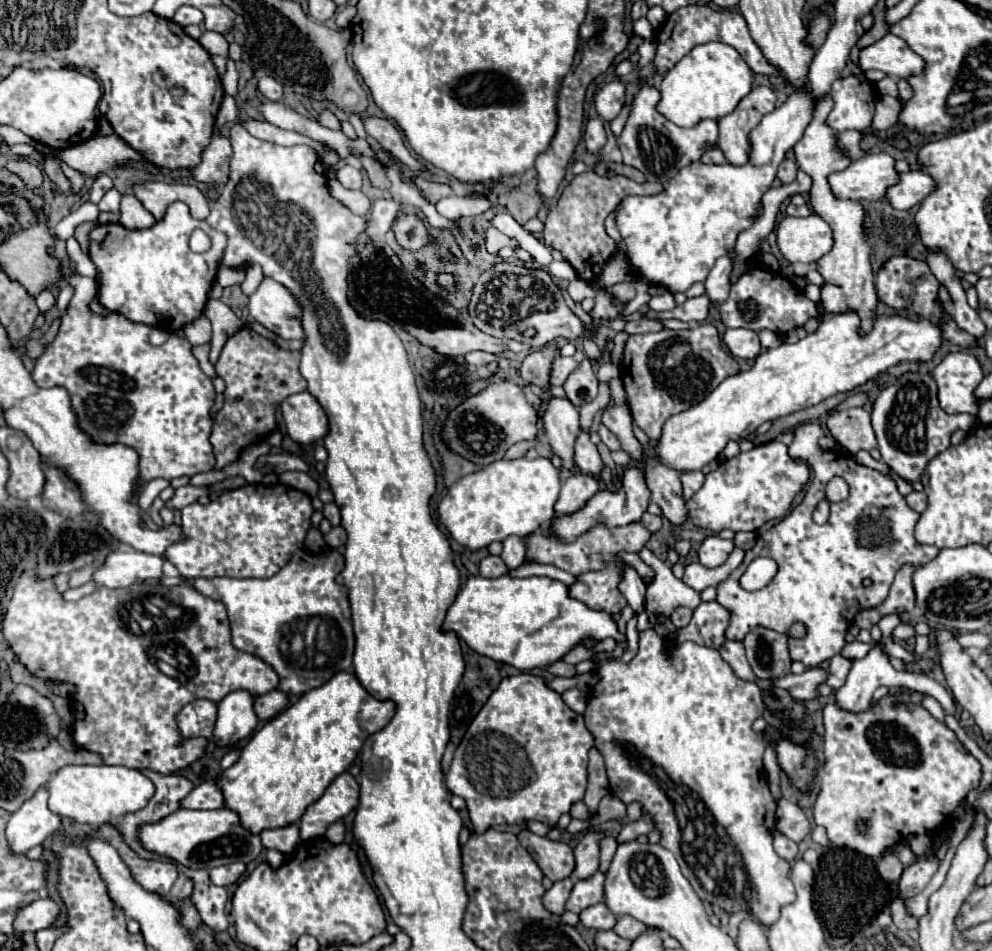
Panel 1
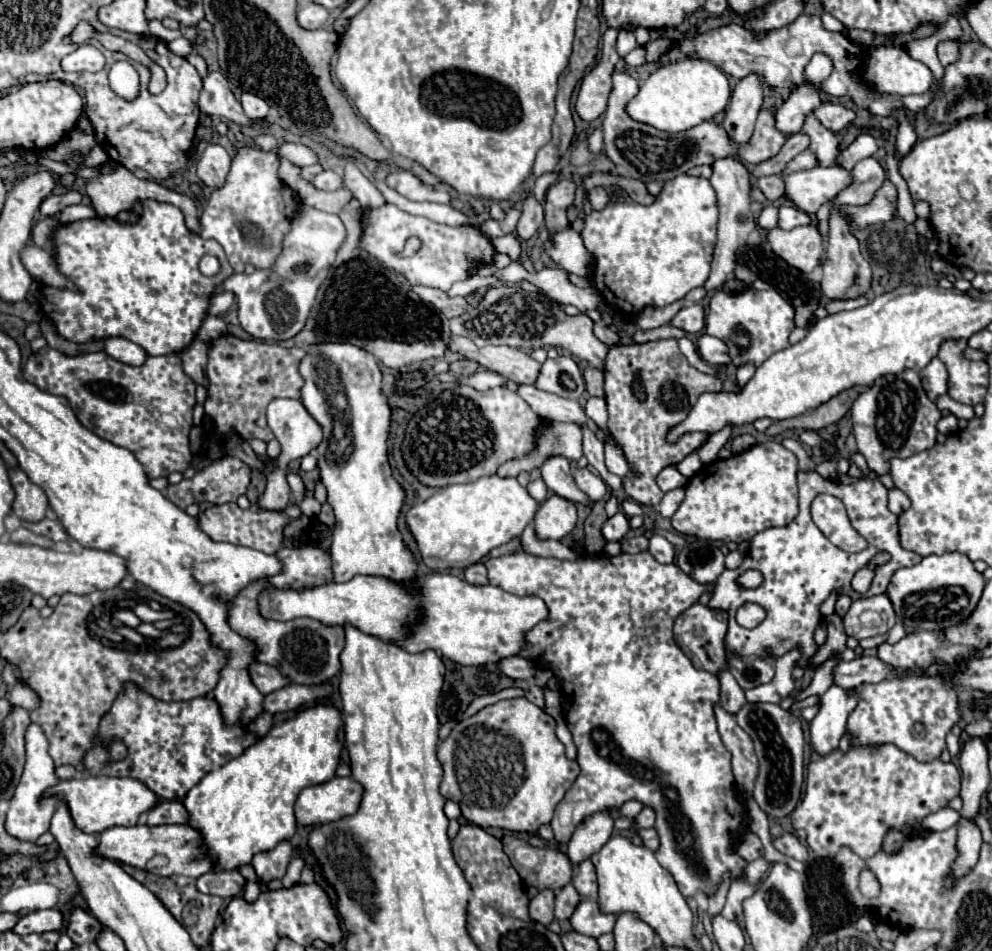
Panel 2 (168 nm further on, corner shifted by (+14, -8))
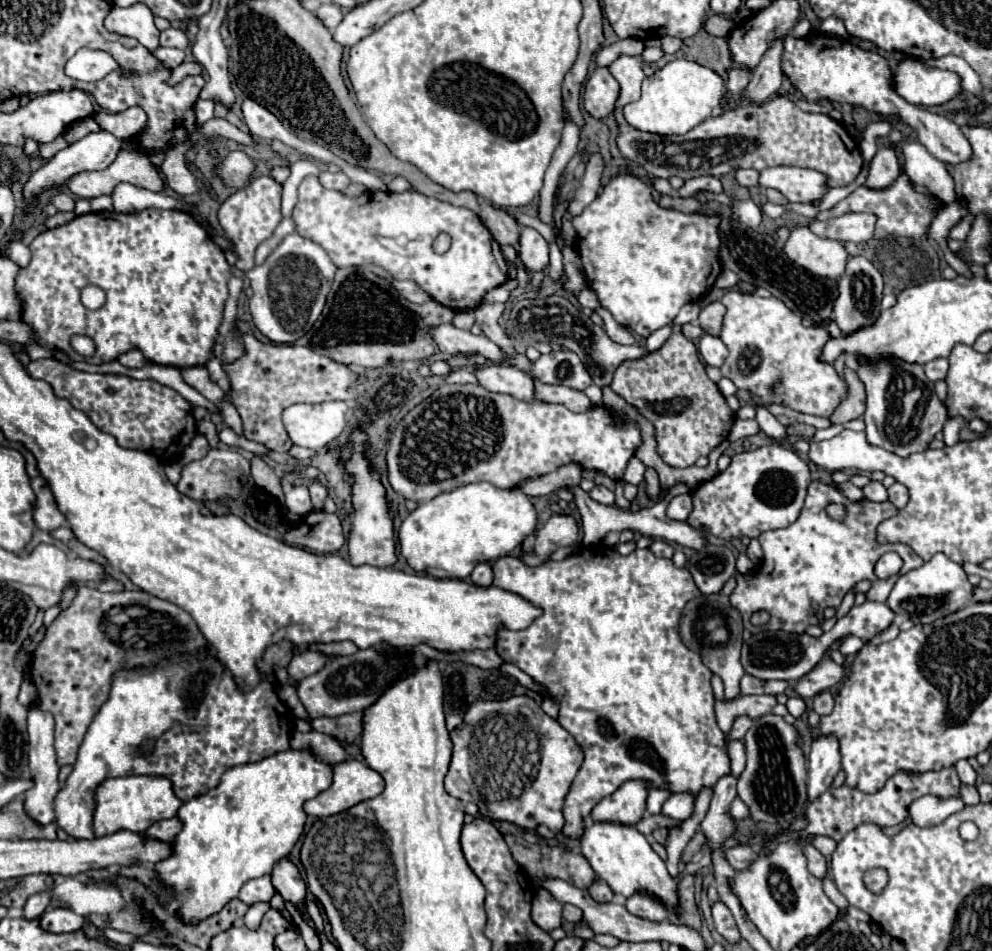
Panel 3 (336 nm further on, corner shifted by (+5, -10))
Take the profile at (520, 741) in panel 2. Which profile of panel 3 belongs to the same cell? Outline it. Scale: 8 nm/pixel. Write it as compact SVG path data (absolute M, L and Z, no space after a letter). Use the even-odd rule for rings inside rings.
M513 696L509 700L473 702L463 724L451 730L451 742L453 758L445 776L447 794L475 802L479 814L489 820L507 820L527 830L545 824L555 834L563 830L561 808L581 768L583 750L533 698Z

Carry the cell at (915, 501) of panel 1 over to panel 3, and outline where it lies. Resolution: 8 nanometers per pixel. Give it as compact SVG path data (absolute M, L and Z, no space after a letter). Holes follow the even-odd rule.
M899 482L889 486L887 492L889 492L889 502L893 502L897 508L903 508L907 504L907 500L909 500L909 490Z

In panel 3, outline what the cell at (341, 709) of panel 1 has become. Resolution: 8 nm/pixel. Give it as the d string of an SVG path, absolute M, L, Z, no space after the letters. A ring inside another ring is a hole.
M287 750L261 762L229 768L217 788L209 790L205 796L183 802L183 806L177 810L177 818L183 826L171 842L171 856L159 860L153 866L163 886L169 886L179 900L179 908L175 912L177 918L185 924L195 926L201 920L217 914L225 904L237 898L245 882L269 874L273 866L293 850L295 842L303 832L307 820L307 814L303 812L303 802L315 798L319 792L329 788L329 780L331 764L317 762L311 752Z

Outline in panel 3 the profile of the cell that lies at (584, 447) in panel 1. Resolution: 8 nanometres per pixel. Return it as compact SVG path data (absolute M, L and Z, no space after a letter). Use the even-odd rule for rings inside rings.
M595 486L595 488L589 492L589 496L591 496L595 502L599 502L599 504L607 504L607 506L611 506L613 500L615 500L613 492L607 490L605 486Z

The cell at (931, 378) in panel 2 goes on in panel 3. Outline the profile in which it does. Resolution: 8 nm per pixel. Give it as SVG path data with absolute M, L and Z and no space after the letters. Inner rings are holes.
M937 358L937 360L927 362L923 368L925 368L927 378L929 378L929 380L933 380L933 382L937 382L937 380L943 380L943 378L947 376L949 362L947 362L947 358Z

